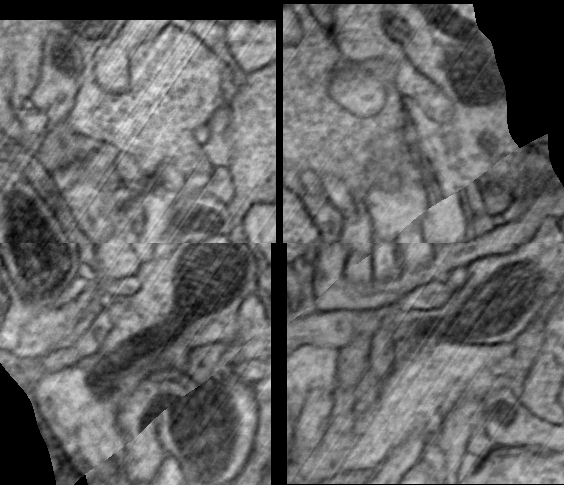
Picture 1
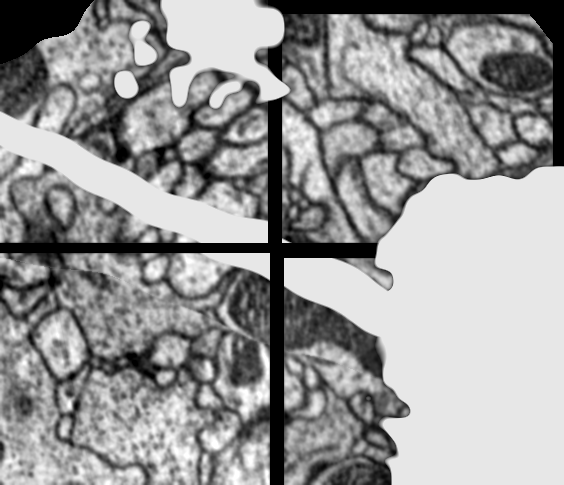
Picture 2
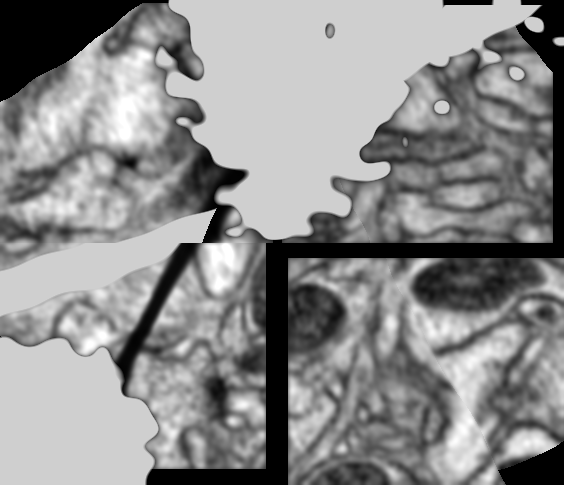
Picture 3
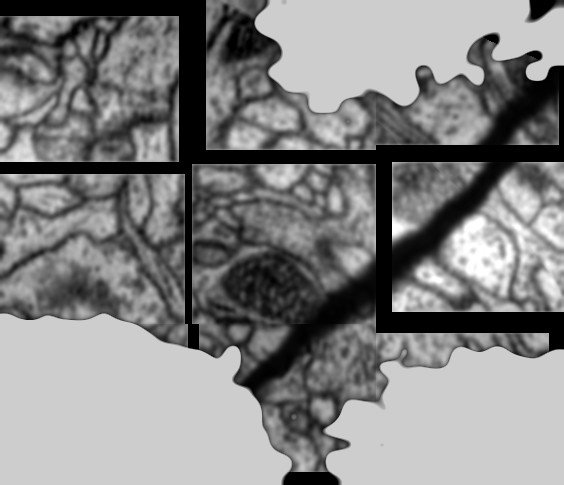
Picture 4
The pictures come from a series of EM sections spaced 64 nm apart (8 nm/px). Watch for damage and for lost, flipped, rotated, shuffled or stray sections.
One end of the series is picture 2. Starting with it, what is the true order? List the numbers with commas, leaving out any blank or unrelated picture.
2, 1, 3, 4

